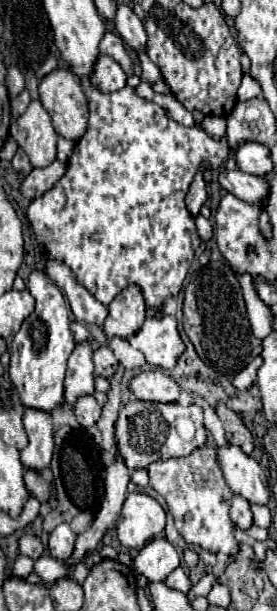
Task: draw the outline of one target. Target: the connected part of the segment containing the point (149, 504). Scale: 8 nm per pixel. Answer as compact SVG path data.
M141 492L127 496L117 524L117 538L121 546L141 550L151 538L165 530L165 510L161 504Z

